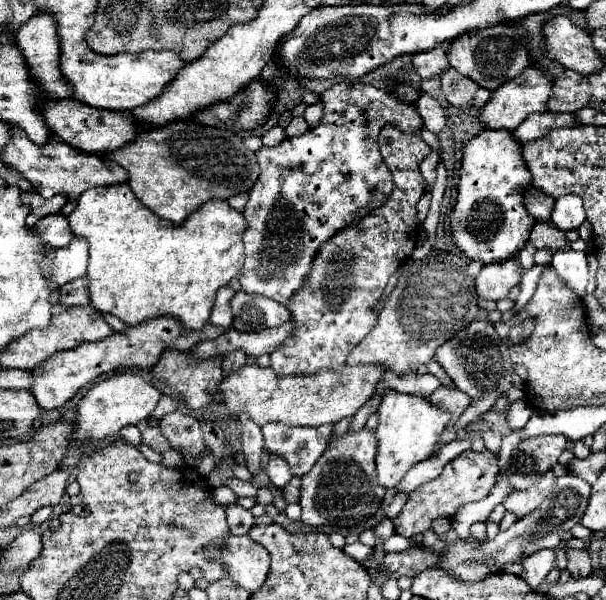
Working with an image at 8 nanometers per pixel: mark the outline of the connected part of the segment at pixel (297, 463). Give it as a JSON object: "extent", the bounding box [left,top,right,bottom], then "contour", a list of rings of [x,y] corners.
{"extent":[264,423,334,475],"contour":[[[268,423],[264,431],[264,449],[284,457],[294,475],[304,475],[324,453],[334,425],[322,427],[286,427],[284,423]]]}

